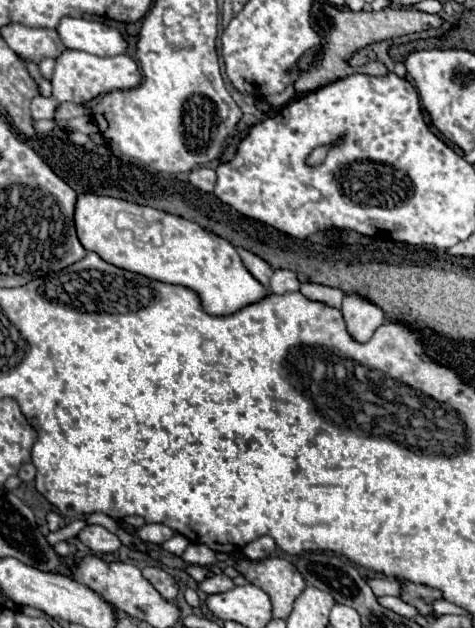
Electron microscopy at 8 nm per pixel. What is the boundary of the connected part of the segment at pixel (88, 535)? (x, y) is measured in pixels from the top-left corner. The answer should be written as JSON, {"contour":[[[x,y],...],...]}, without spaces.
{"contour":[[[88,524],[86,528],[82,528],[80,534],[78,534],[78,540],[80,540],[82,544],[86,544],[90,550],[94,550],[94,552],[104,552],[104,554],[116,552],[116,550],[122,546],[122,542],[118,540],[116,534],[108,532],[108,530],[102,528],[102,526],[96,526],[96,524]]]}

